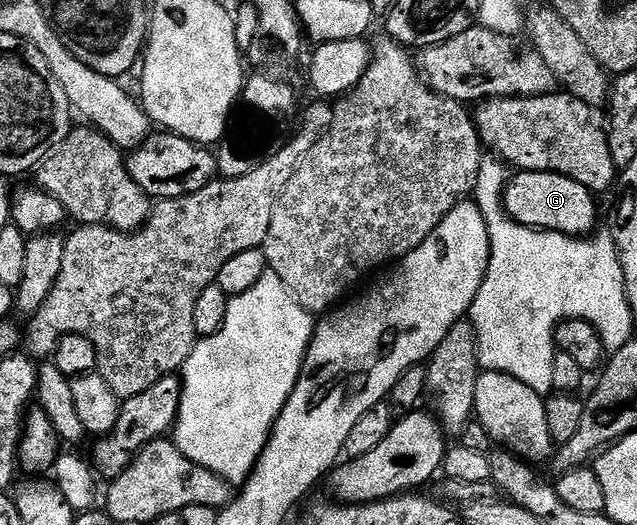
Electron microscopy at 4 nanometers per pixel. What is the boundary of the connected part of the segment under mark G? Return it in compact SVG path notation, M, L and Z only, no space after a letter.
M525 170L516 173L503 192L503 206L514 222L534 230L552 230L555 234L567 234L570 238L587 236L594 231L591 229L599 218L595 202L596 195L585 188L585 184L577 184L577 180L569 180L569 176L553 172Z

